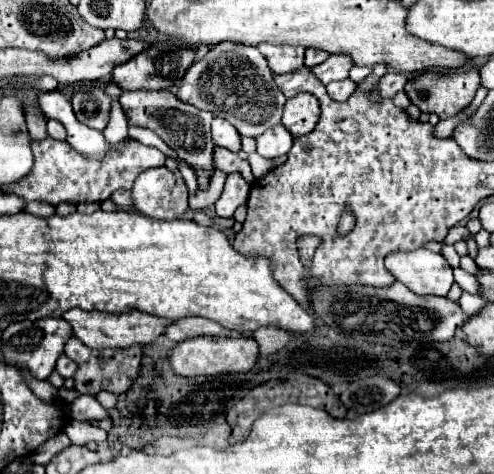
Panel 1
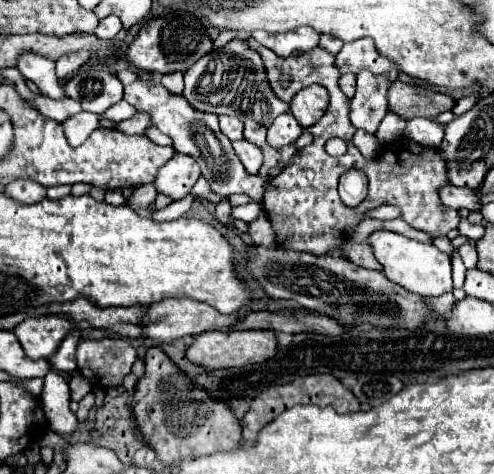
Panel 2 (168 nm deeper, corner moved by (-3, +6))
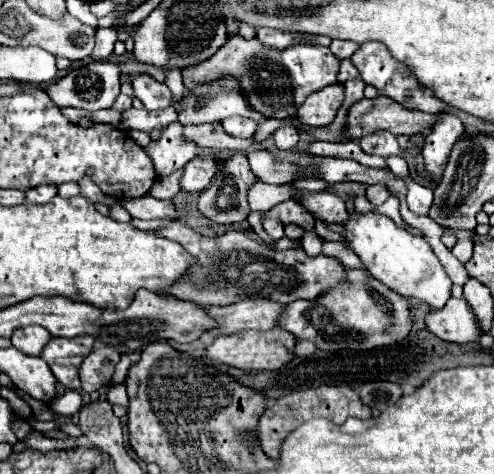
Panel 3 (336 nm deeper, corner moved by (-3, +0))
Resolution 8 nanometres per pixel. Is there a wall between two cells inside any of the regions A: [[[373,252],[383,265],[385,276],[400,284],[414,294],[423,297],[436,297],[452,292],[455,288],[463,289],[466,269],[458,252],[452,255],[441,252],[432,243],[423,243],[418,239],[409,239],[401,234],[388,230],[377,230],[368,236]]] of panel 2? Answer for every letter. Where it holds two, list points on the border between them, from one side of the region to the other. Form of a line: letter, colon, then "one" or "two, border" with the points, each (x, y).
A: two, border (450, 255), (451, 281), (454, 286)

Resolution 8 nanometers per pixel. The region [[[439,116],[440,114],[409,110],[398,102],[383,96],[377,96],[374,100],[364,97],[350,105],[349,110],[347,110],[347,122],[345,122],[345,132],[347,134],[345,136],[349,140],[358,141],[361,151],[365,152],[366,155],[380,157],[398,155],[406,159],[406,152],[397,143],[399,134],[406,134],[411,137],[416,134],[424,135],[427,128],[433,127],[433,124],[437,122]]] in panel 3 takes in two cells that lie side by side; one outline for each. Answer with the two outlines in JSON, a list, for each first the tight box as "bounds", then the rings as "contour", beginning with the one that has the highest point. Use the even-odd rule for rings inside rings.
[{"bounds":[345,96,440,140],"contour":[[[377,96],[374,100],[362,98],[350,105],[347,110],[347,122],[345,122],[345,136],[349,140],[360,140],[361,137],[373,135],[373,133],[379,131],[387,131],[390,134],[394,134],[398,137],[399,134],[406,134],[408,136],[420,134],[424,135],[424,132],[428,127],[433,127],[433,124],[437,122],[440,114],[428,114],[421,111],[413,111],[404,108],[398,102],[390,100],[383,96]]]},{"bounds":[358,131,406,159],"contour":[[[379,131],[370,136],[361,137],[358,140],[361,151],[366,155],[390,157],[398,155],[406,159],[406,152],[397,143],[397,137],[387,131]]]}]

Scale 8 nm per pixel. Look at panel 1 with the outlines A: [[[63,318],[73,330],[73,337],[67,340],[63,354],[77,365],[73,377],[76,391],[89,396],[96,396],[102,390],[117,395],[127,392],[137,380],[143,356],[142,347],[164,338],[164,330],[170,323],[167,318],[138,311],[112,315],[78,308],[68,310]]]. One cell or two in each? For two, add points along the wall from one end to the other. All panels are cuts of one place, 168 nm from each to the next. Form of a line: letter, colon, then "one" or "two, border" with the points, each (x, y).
A: two, border (73, 337), (77, 337), (83, 343), (93, 348), (127, 347), (135, 344), (141, 347)

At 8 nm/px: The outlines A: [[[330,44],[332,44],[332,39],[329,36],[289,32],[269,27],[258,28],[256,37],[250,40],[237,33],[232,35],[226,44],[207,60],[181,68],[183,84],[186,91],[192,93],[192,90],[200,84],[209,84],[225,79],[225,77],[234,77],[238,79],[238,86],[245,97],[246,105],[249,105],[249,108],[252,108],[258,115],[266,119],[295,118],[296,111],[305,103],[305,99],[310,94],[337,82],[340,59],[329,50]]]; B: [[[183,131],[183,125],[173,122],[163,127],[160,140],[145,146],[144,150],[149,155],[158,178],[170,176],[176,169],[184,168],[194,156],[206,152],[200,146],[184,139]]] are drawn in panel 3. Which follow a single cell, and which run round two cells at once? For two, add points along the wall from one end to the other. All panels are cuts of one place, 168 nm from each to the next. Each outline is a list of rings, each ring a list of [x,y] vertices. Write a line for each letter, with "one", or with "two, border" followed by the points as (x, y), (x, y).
A: two, border (255, 37), (265, 45), (277, 49), (283, 49), (289, 45), (302, 42), (327, 47)
B: one

